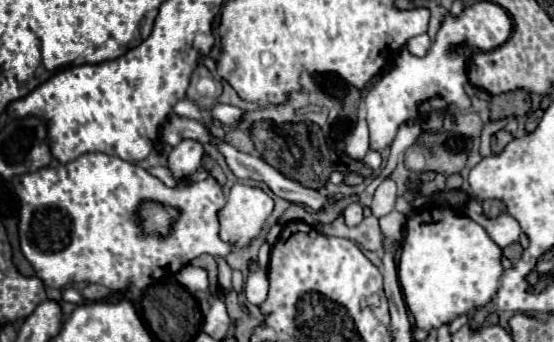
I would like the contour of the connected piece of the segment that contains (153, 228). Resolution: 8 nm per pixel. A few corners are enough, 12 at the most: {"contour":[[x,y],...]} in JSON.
{"contour":[[143,203],[139,221],[145,233],[167,235],[177,211]]}

